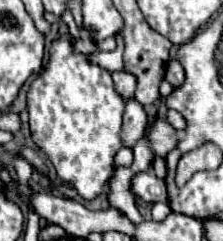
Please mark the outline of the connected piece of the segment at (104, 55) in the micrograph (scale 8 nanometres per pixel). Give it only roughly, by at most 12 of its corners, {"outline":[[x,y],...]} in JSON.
{"outline":[[124,39],[111,53],[95,51],[89,63],[97,63],[107,71],[123,67]]}

